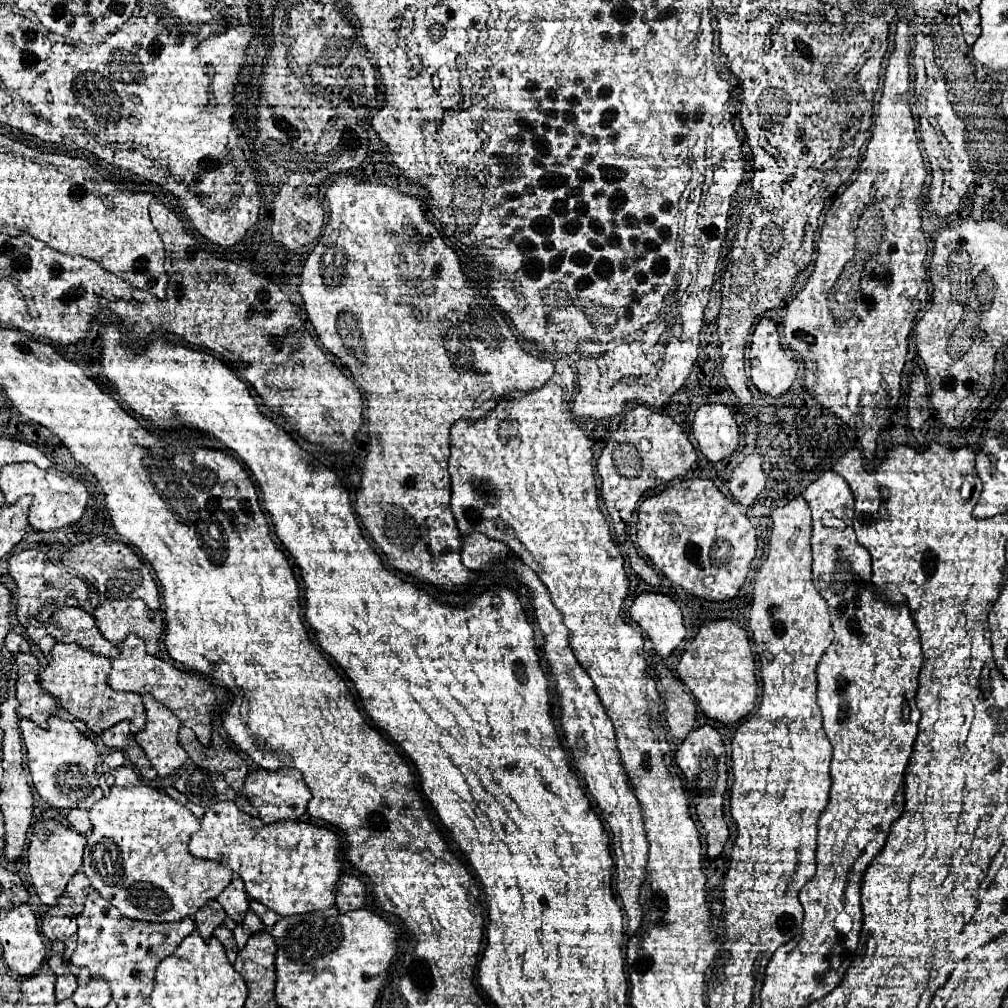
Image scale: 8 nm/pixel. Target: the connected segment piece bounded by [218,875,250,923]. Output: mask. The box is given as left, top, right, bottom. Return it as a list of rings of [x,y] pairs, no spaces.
[[[234,875],[232,881],[230,881],[230,885],[218,895],[218,901],[224,907],[226,915],[232,921],[236,921],[236,923],[240,923],[244,919],[246,911],[250,909],[248,907],[248,895],[246,895],[244,885],[242,885],[242,879],[238,875]]]

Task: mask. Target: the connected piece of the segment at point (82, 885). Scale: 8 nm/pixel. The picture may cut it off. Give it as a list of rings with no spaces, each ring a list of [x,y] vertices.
[[[78,871],[70,881],[68,881],[68,887],[66,887],[66,895],[74,899],[76,905],[82,905],[86,895],[88,895],[88,889],[90,889],[90,883],[86,881],[86,875],[82,871]]]

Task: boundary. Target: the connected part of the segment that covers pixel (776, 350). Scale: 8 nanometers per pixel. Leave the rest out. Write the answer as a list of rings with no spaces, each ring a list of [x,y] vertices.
[[[764,317],[754,329],[750,347],[750,377],[756,389],[770,397],[786,393],[798,373],[798,363],[788,359],[772,319]]]

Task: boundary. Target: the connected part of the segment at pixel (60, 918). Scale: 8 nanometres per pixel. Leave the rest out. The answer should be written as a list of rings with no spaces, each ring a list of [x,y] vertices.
[[[51,907],[42,919],[42,933],[50,941],[62,941],[66,945],[64,959],[72,955],[76,947],[76,917],[74,915],[62,915],[62,909]]]

